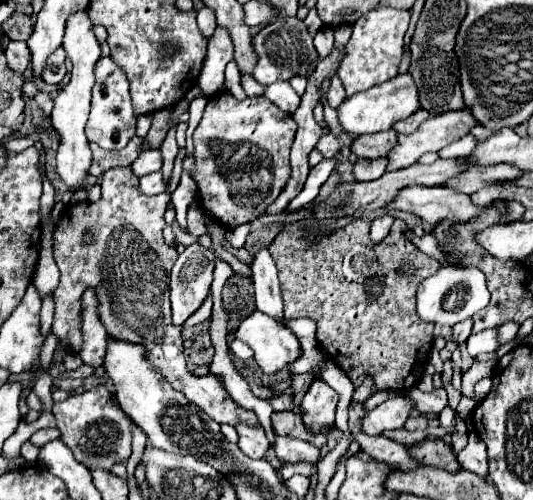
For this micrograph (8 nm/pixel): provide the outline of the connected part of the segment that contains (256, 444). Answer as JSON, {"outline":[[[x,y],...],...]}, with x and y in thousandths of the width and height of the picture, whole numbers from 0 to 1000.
{"outline":[[[445,846],[445,866],[448,866],[448,898],[471,914],[471,918],[493,918],[501,894],[505,894],[505,878],[497,874],[497,862],[490,850],[482,854],[460,854],[460,846]]]}

